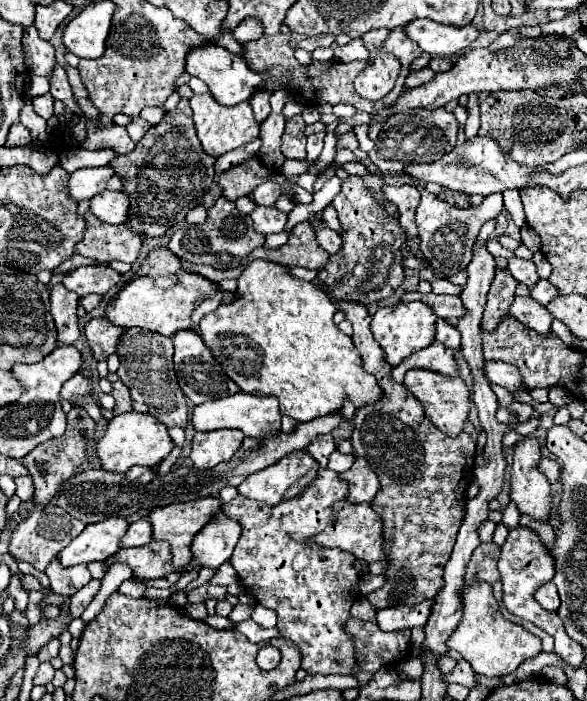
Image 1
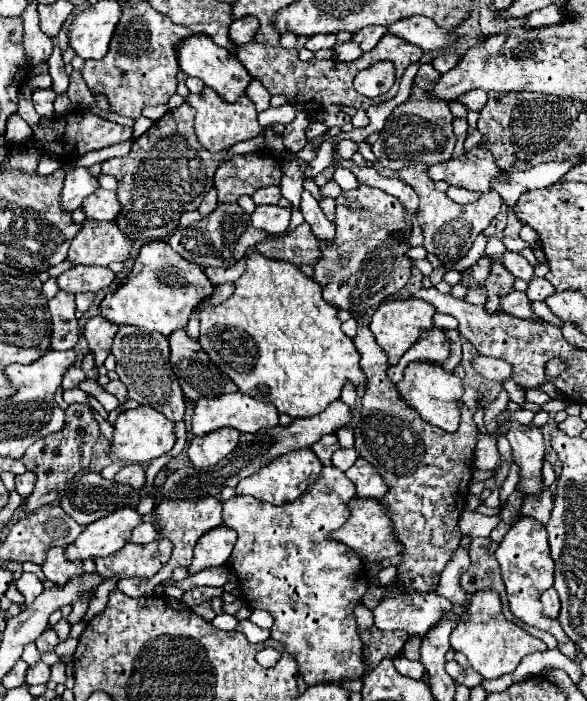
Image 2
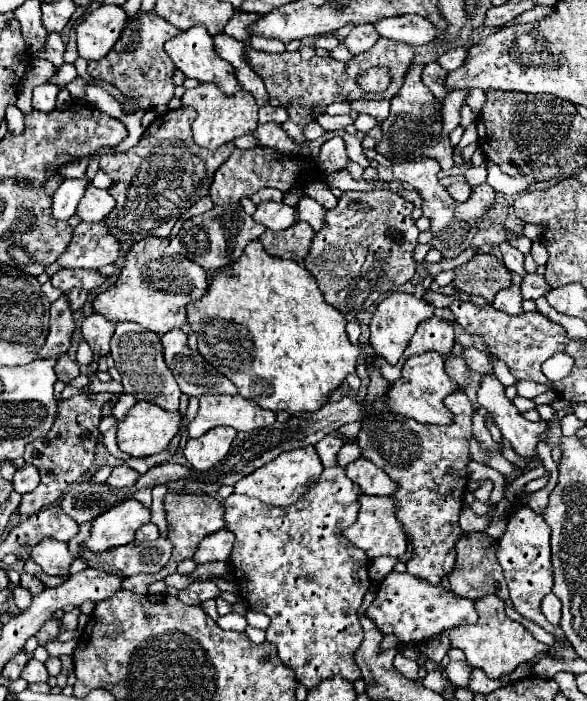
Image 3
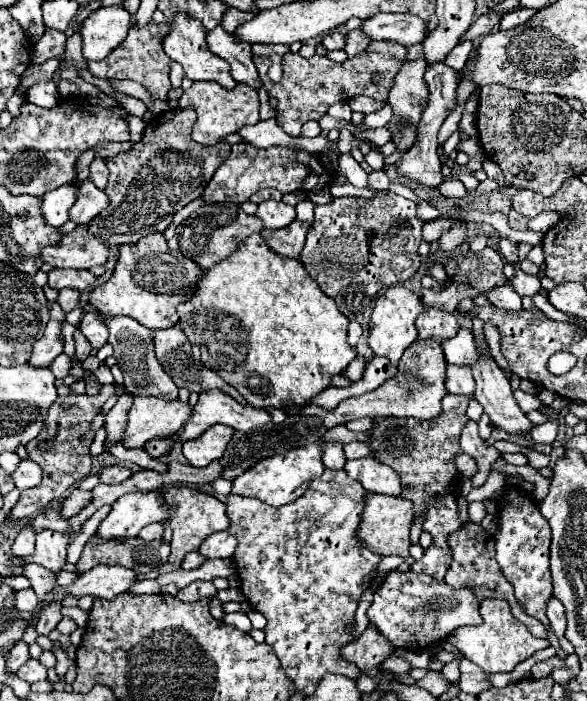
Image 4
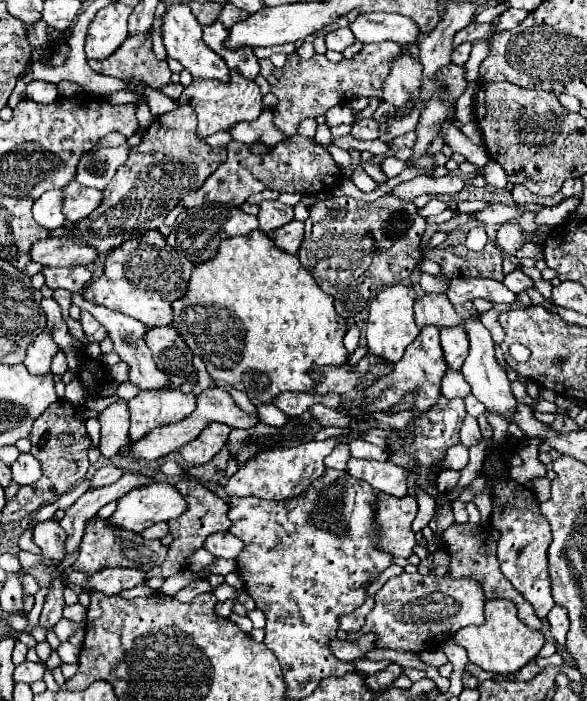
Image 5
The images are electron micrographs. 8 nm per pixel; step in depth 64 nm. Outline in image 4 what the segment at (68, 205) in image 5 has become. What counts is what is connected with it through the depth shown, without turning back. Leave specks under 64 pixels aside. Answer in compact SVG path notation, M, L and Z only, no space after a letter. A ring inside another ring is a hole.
M86 179L86 182L80 182L80 196L72 206L70 220L74 220L76 224L88 224L106 206L108 206L108 194L104 190L94 188L94 184Z

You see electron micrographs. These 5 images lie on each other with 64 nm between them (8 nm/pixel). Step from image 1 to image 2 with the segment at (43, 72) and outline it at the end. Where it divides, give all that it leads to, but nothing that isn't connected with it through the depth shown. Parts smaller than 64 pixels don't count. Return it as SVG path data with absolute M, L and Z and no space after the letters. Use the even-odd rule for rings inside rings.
M30 2L28 12L24 12L24 50L26 56L30 60L32 66L38 66L42 62L46 62L52 54L52 38L44 36L44 32L40 32L38 26L38 12L36 12L36 2Z

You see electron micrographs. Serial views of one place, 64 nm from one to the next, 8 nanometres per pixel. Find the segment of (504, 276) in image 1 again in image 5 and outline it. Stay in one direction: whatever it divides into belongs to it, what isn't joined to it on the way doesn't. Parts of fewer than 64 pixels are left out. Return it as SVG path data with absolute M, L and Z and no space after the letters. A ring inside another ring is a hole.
M488 242L484 250L472 252L464 244L448 246L448 248L420 248L426 260L440 264L442 274L446 278L490 278L504 280L502 272L502 252L496 244Z

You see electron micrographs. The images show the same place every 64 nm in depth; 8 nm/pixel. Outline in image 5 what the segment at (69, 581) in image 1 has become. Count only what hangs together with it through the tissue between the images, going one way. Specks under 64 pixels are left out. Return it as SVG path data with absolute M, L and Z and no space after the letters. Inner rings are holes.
M56 520L34 524L34 542L42 550L40 556L50 564L58 564L66 556L66 550L64 550L66 532L62 530L60 524L56 524Z

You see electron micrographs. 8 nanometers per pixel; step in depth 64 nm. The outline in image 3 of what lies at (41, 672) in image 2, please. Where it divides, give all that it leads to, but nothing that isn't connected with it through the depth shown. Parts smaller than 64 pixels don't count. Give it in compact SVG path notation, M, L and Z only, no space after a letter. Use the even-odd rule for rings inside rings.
M30 660L30 662L26 664L26 668L22 670L22 678L24 678L28 684L32 684L32 682L48 682L48 670L46 670L46 666L44 666L42 662Z

